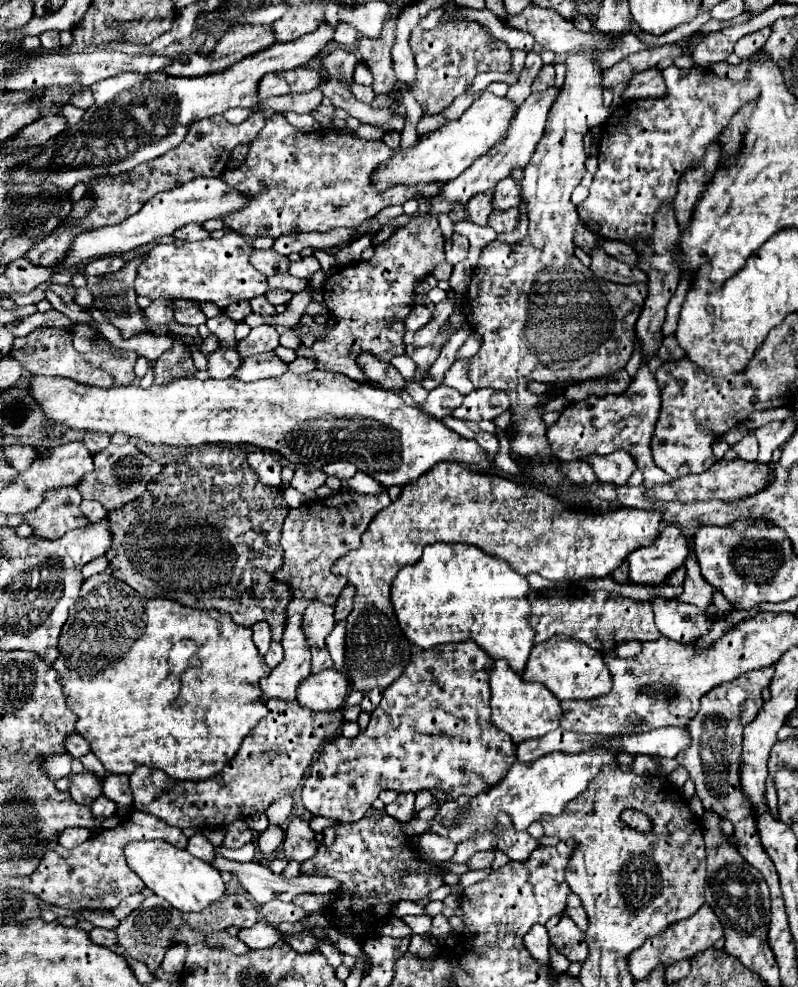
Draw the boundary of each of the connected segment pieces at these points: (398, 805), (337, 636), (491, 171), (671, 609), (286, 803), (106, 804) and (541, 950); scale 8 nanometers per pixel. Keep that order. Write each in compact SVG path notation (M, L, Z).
M412 792L398 794L396 802L386 806L386 812L392 818L396 818L398 822L408 822L414 816L414 800L416 800L416 794L412 794Z
M336 622L332 634L326 638L326 644L330 648L332 660L336 664L336 670L344 672L344 664L346 664L346 622Z
M554 86L554 88L546 88L544 92L534 92L528 96L528 100L524 100L524 104L520 106L518 114L512 118L512 124L508 128L508 136L504 142L496 144L486 156L478 158L468 170L464 170L458 178L454 180L448 180L444 182L444 186L440 188L440 194L436 196L430 196L426 200L428 204L428 212L424 214L424 220L432 220L432 218L440 218L442 214L450 214L456 206L466 206L468 200L472 200L472 196L480 194L480 192L486 192L486 190L492 190L496 188L496 184L500 180L504 180L512 168L524 168L536 148L536 144L540 142L542 138L542 132L544 132L544 126L546 126L546 118L548 118L548 112L556 100L556 96L560 94L560 86Z
M654 600L654 614L658 630L678 642L700 640L712 626L700 608L676 600Z
M284 796L284 800L278 800L276 804L272 804L272 806L266 810L268 820L270 820L272 824L284 826L286 820L288 820L288 816L290 816L290 812L292 812L292 806L294 806L292 796Z
M106 796L98 798L98 800L92 804L92 814L96 816L96 820L110 818L110 816L114 816L114 814L116 814L116 810L118 810L116 802L112 802L112 800L110 800L110 798L106 798Z
M534 924L534 928L524 936L524 946L528 948L528 952L542 964L548 962L548 932L542 924Z

